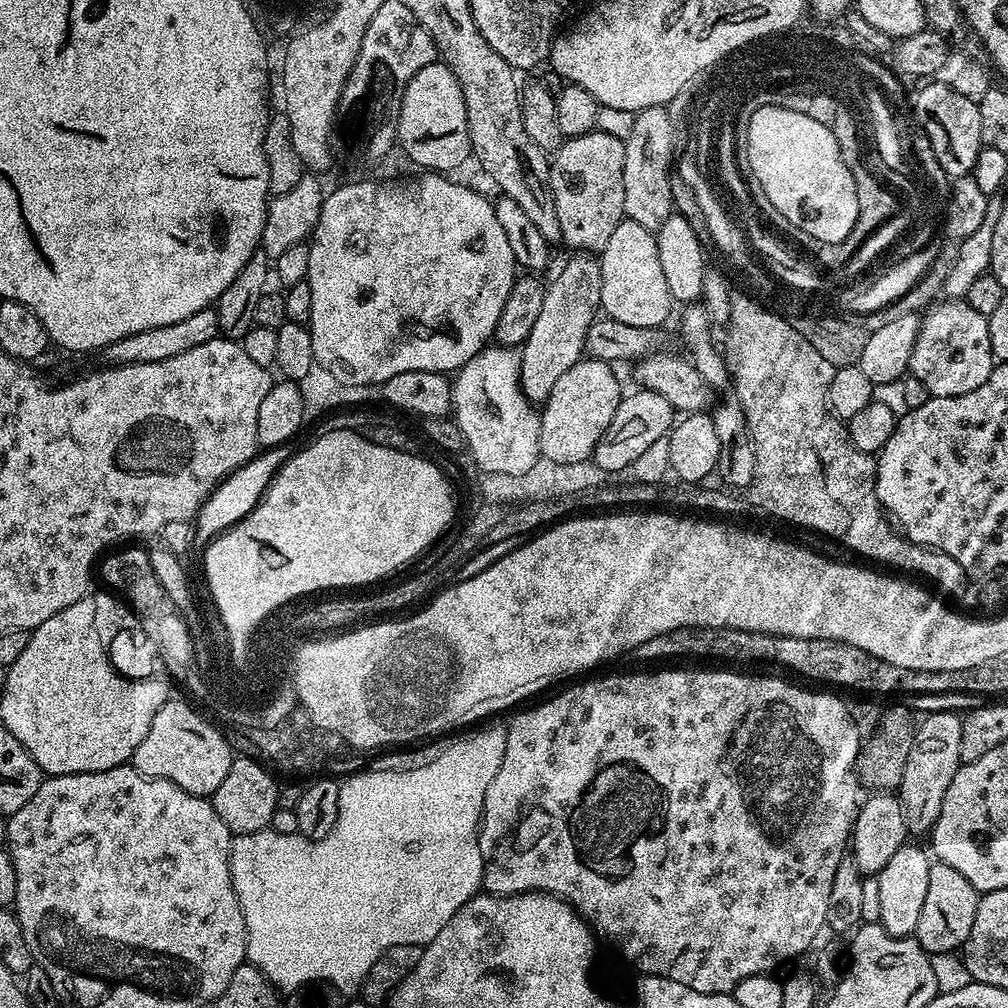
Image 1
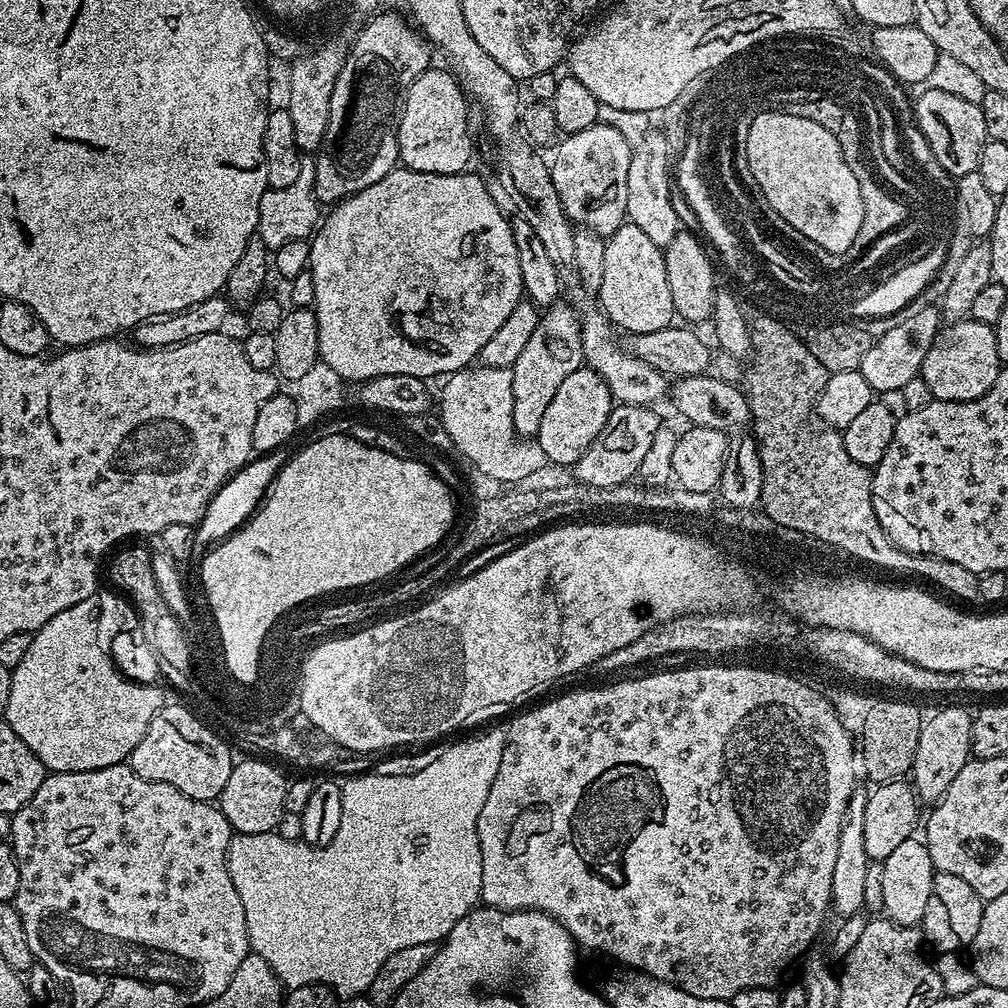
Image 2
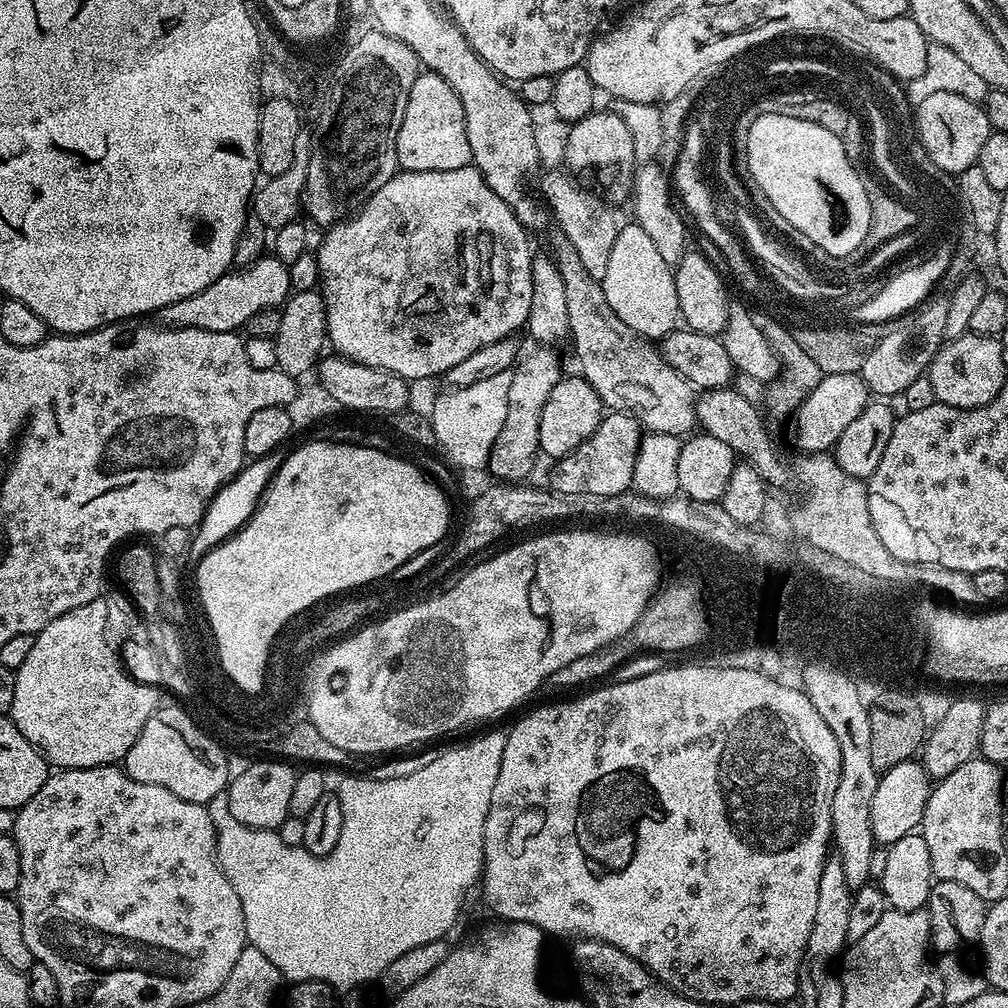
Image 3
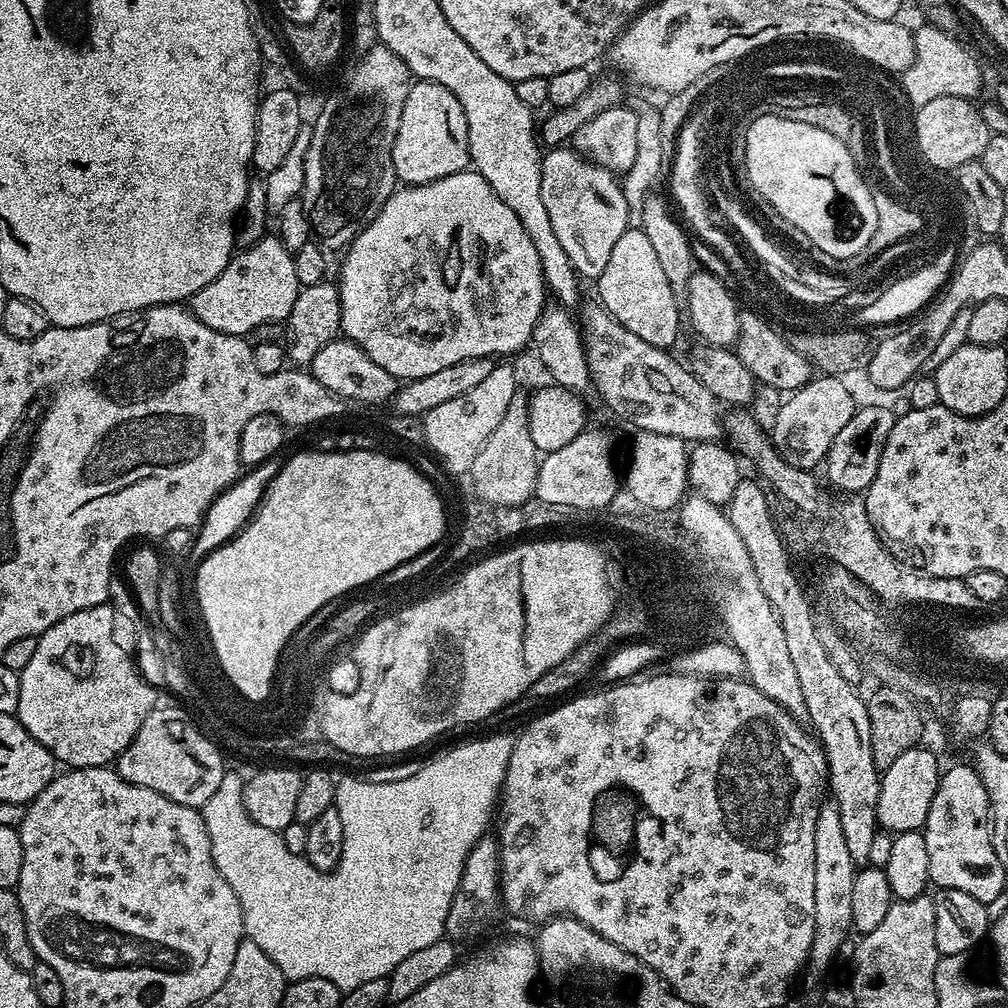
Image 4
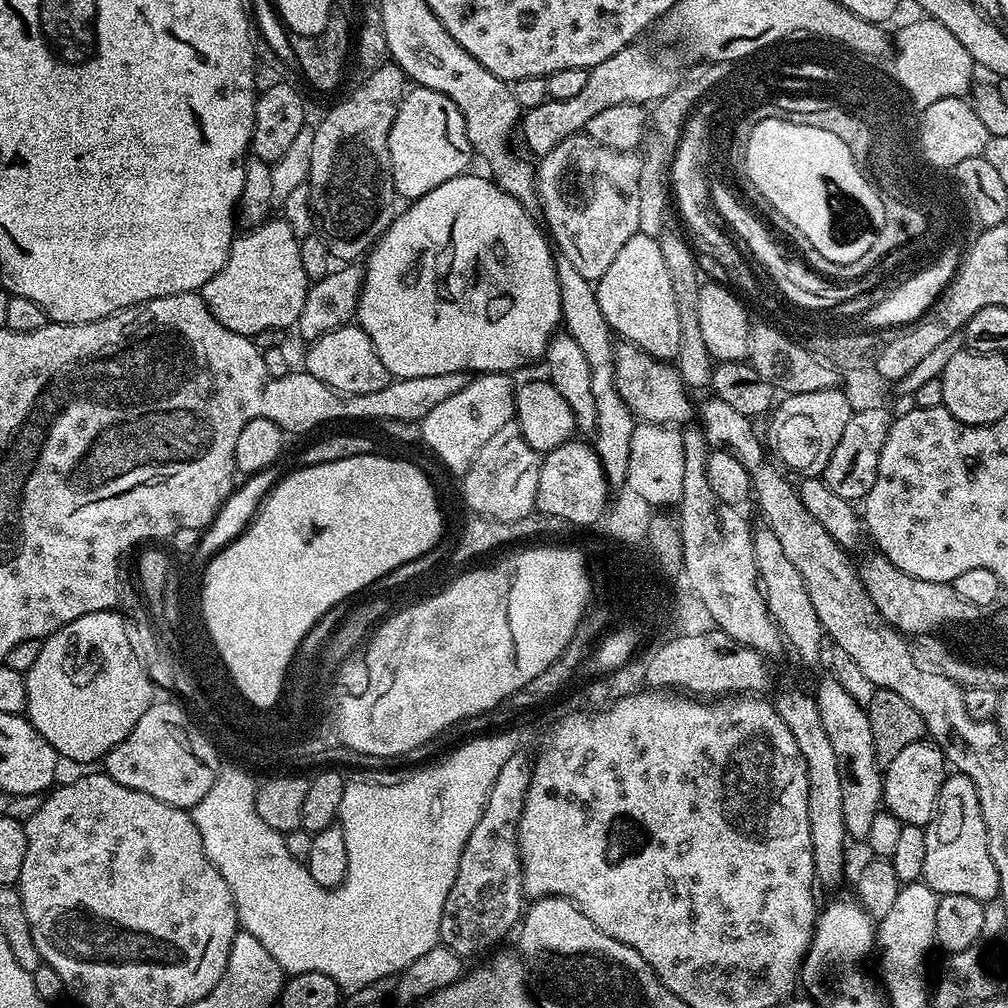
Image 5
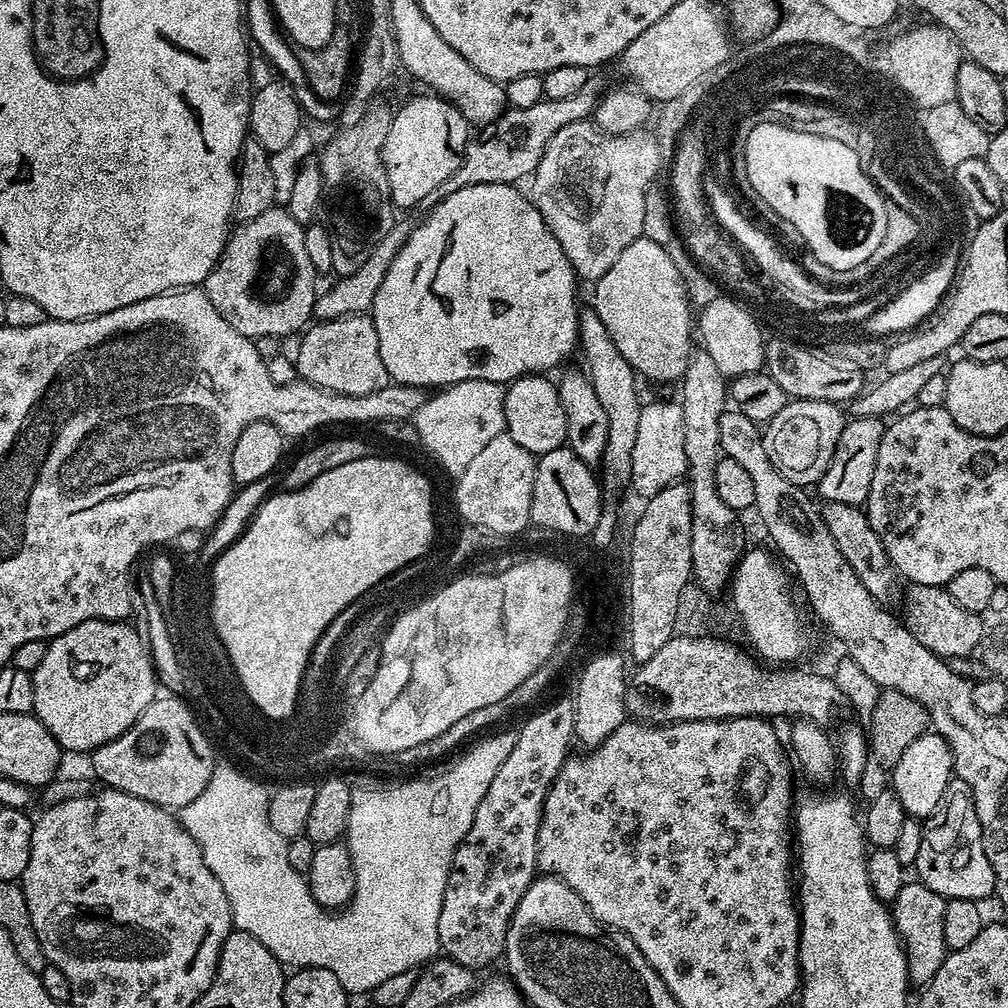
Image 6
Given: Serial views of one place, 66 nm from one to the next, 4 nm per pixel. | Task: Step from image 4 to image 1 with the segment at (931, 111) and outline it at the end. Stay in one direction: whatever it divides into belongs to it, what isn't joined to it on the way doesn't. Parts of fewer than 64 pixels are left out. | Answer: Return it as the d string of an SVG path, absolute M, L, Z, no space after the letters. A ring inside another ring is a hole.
M924 82L920 85L916 101L910 104L911 111L916 111L919 131L929 139L934 156L949 178L969 175L982 147L982 118L978 114L977 101L962 98L962 94L945 84Z

